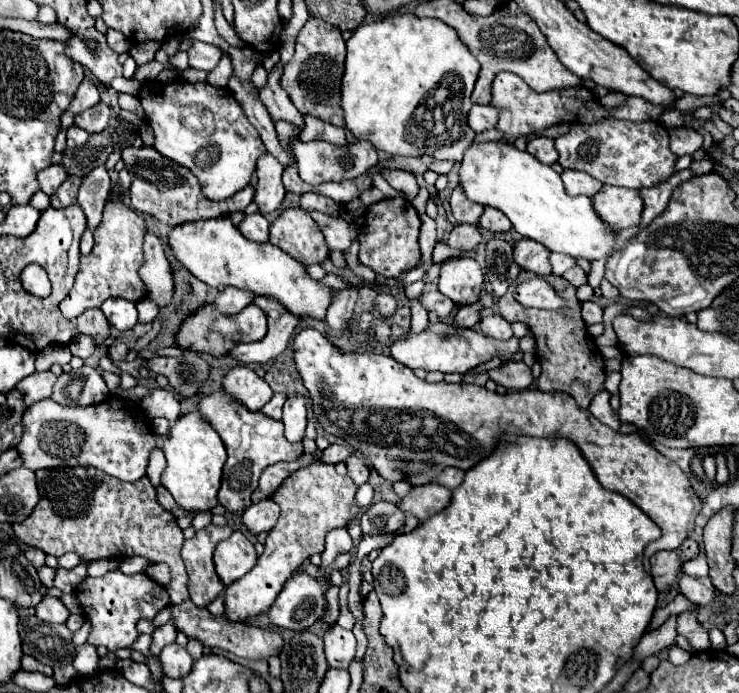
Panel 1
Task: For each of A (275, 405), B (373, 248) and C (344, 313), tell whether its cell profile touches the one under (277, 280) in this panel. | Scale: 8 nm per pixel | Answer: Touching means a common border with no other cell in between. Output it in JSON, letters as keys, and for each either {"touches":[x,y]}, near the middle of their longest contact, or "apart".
{"A":"apart","B":"apart","C":{"touches":[329,305]}}

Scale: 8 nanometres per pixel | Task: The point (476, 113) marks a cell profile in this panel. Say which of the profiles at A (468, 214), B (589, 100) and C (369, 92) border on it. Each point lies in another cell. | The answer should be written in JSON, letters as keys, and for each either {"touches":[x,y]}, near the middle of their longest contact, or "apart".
{"A":"apart","B":{"touches":[497,113]},"C":{"touches":[467,121]}}

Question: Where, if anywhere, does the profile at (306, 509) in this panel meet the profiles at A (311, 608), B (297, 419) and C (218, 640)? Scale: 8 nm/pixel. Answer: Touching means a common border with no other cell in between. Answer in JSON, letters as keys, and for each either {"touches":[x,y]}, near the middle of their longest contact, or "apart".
{"A":{"touches":[281,589]},"B":"apart","C":{"touches":[233,620]}}

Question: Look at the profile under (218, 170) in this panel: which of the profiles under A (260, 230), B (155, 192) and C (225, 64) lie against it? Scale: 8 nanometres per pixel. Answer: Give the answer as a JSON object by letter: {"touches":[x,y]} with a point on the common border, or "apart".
{"A":"apart","B":{"touches":[197,177]},"C":{"touches":[215,86]}}

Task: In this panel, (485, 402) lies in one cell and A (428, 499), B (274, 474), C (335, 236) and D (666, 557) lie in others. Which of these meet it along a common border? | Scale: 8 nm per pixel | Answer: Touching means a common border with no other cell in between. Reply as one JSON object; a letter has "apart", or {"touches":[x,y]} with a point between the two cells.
{"A":{"touches":[421,484]},"B":"apart","C":"apart","D":{"touches":[664,550]}}

